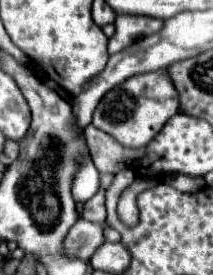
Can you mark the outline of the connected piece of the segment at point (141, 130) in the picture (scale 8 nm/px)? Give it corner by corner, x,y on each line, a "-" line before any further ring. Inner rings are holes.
149,72
125,80
107,92
93,112
93,126
113,136
121,146
145,148
163,128
163,124
179,112
179,96
165,72

